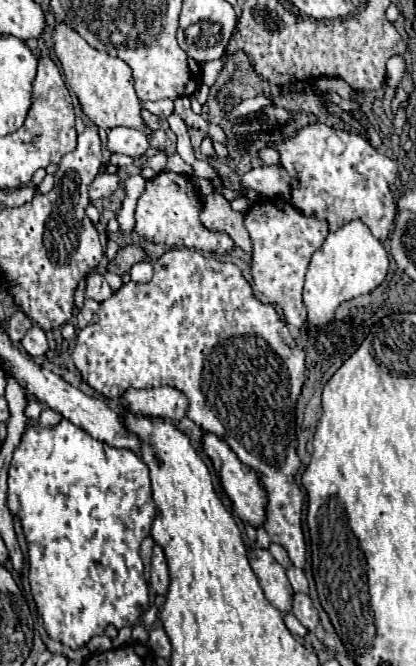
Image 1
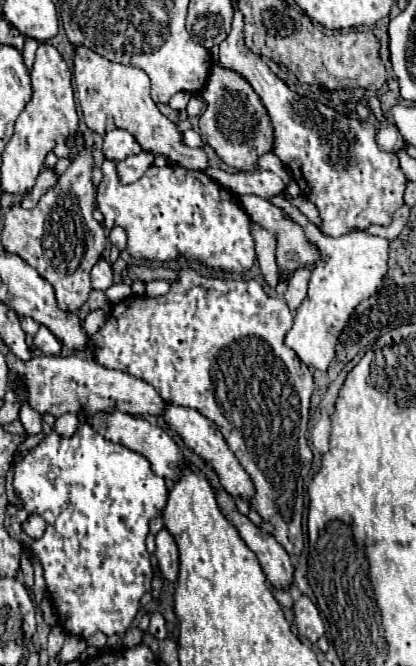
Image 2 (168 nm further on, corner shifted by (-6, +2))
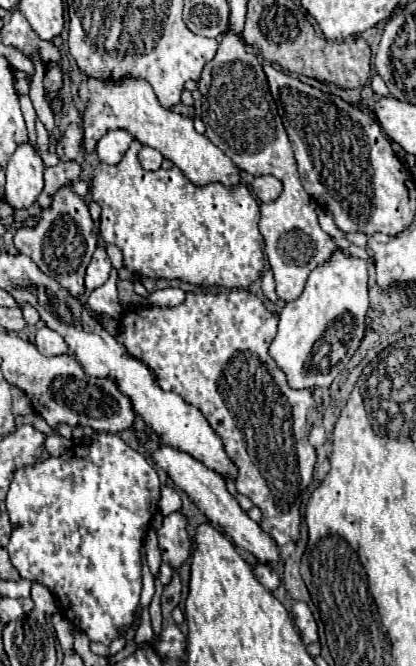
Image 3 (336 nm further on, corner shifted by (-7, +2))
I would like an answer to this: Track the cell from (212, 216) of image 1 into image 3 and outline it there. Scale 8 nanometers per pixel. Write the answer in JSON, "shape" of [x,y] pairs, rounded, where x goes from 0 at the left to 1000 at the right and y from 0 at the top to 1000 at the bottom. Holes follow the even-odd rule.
{"shape":[[[642,404],[627,416],[627,434],[632,434],[632,443],[647,449],[647,452],[666,452],[666,440],[661,440],[661,419],[656,419],[656,407]]]}

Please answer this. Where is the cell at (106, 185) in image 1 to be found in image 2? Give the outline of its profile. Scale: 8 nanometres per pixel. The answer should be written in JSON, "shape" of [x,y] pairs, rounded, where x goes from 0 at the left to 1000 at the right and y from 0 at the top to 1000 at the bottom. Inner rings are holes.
{"shape":[[[341,227],[341,230],[332,230],[332,233],[317,233],[317,236],[298,239],[298,242],[288,242],[288,245],[284,245],[284,260],[288,260],[288,269],[293,269],[298,275],[322,275],[322,272],[337,269],[337,266],[346,263],[346,257],[351,257],[356,251],[365,251],[365,248],[370,248],[370,233]]]}

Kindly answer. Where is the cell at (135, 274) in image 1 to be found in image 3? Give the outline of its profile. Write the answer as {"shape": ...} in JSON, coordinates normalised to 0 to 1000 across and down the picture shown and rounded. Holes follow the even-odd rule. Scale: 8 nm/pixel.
{"shape":[[[416,431],[368,437],[353,446],[353,452],[363,458],[377,458],[377,461],[387,461],[387,458],[430,458],[430,455],[440,455],[440,449],[445,449],[445,440],[435,434],[416,434]]]}

